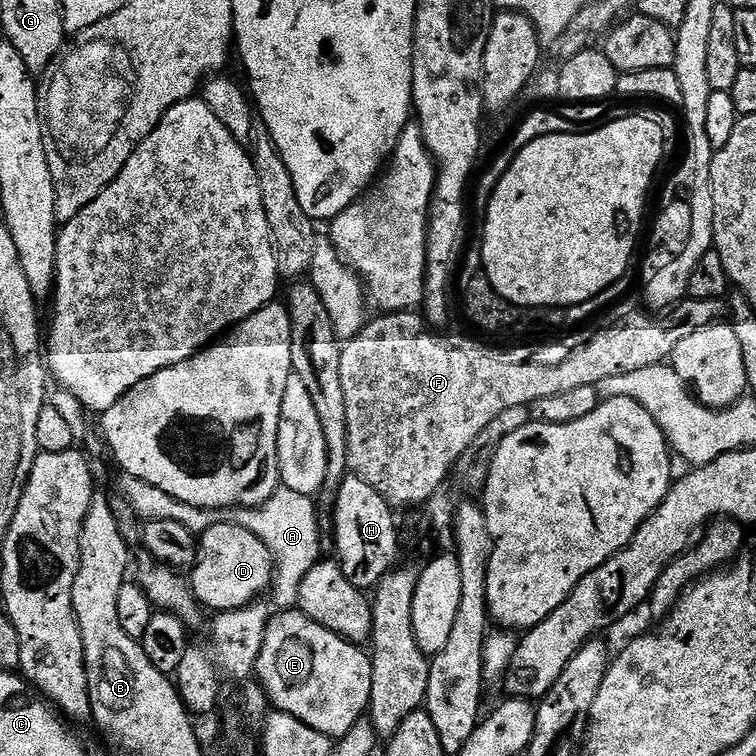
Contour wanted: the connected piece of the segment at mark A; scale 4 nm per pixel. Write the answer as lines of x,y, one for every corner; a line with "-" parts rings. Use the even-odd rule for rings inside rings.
127,474
119,477
124,487
127,503
133,513
141,521
170,518
170,522
182,522
186,530
193,532
197,538
210,526
215,524
237,524
250,534
262,538
266,550
270,550
274,565
274,579
270,589
271,603
280,610
292,610
298,605
298,590
302,586
302,578
322,559
320,552
320,516
316,513
316,500
306,494
298,494
295,490
279,487
264,504
253,508
199,508
190,506
190,502
178,502
178,498
170,498
166,490
158,490
158,486
150,486
150,482
142,482

